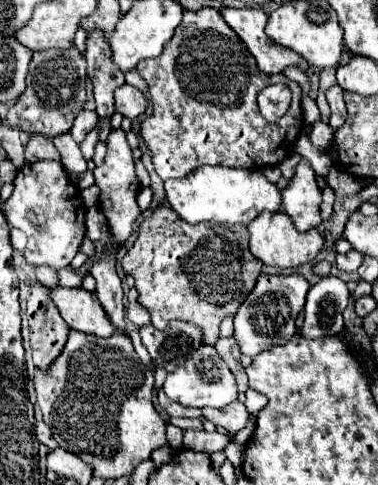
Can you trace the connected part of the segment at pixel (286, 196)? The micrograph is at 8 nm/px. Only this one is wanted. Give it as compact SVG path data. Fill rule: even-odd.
M307 159L297 165L293 179L281 189L281 207L299 231L309 231L321 223L321 189Z

